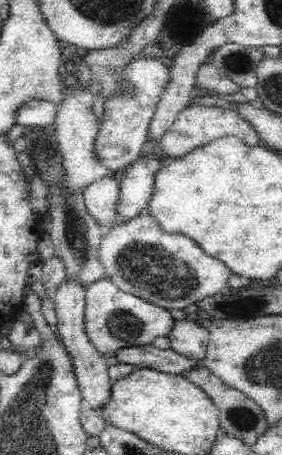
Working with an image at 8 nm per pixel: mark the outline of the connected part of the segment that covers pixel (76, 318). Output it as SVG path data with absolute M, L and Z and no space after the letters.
M64 281L64 284L56 292L54 306L58 322L56 327L57 338L63 344L64 352L68 354L69 360L73 364L76 382L80 389L82 398L92 406L95 411L100 406L104 406L110 398L110 384L113 380L108 376L110 366L109 360L103 359L89 342L85 335L85 288L72 281Z

